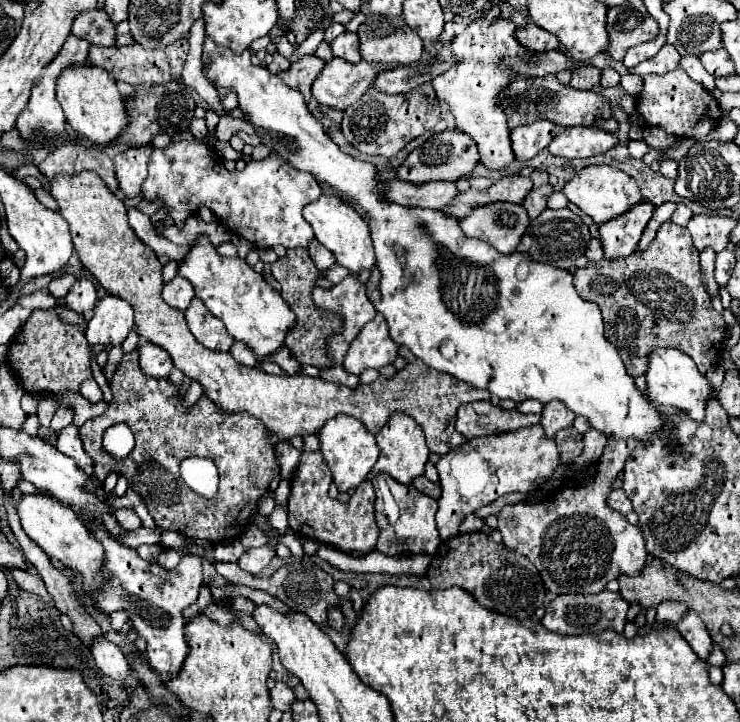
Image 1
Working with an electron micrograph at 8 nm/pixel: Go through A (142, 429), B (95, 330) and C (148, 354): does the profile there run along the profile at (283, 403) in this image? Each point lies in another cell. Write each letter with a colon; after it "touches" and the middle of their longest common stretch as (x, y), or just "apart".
A: touches (237, 412)
B: touches (128, 303)
C: touches (164, 351)

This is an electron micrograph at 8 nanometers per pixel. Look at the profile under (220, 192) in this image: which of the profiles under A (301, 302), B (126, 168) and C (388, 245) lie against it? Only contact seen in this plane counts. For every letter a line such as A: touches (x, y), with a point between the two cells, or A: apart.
A: touches (297, 247)
B: touches (147, 170)
C: touches (295, 166)

